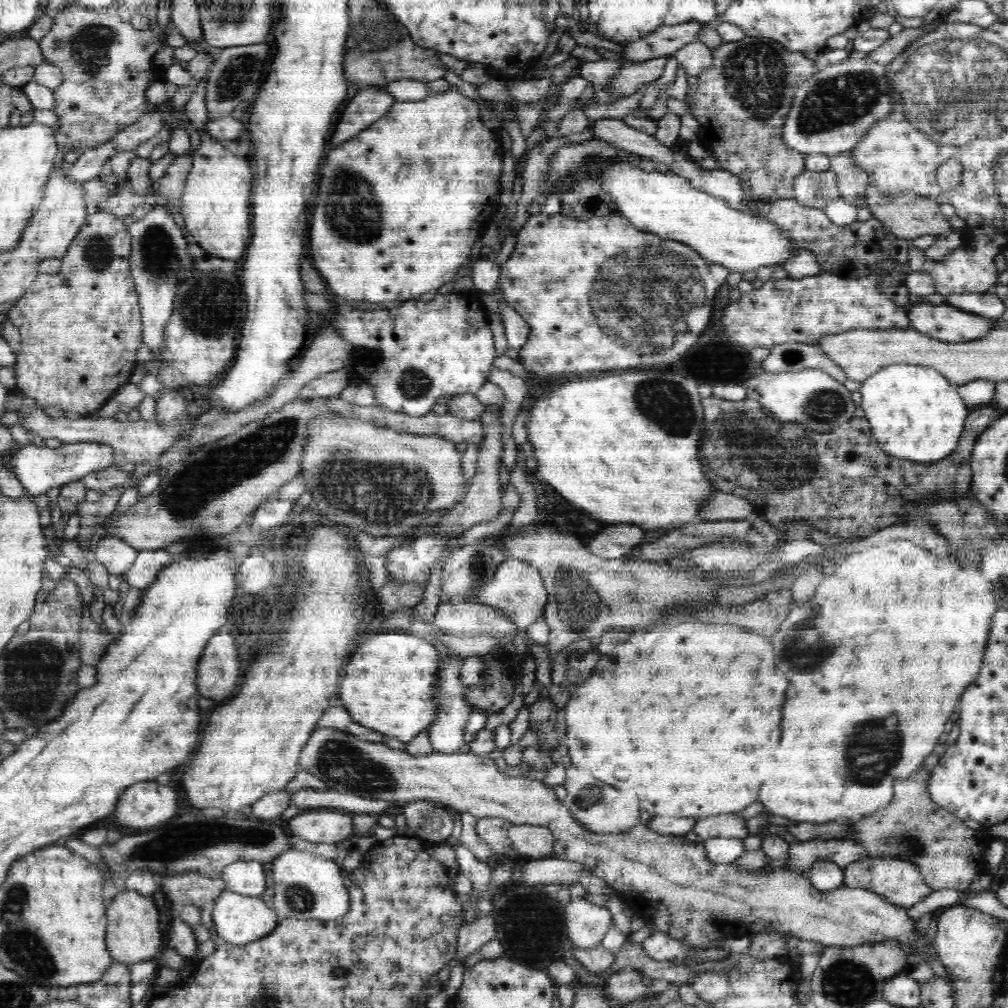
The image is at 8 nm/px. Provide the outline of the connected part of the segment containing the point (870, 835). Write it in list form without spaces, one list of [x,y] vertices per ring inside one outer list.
[[[922,766],[908,778],[898,779],[893,786],[893,797],[890,804],[876,810],[871,815],[863,816],[860,820],[851,821],[849,831],[844,837],[855,840],[865,848],[861,854],[862,859],[910,860],[921,868],[925,882],[932,887],[934,892],[945,888],[953,889],[956,894],[964,894],[976,876],[988,872],[984,855],[993,838],[989,837],[984,830],[970,829],[964,825],[961,818],[956,817],[948,809],[934,804],[930,796],[927,796],[927,778],[930,772]]]

